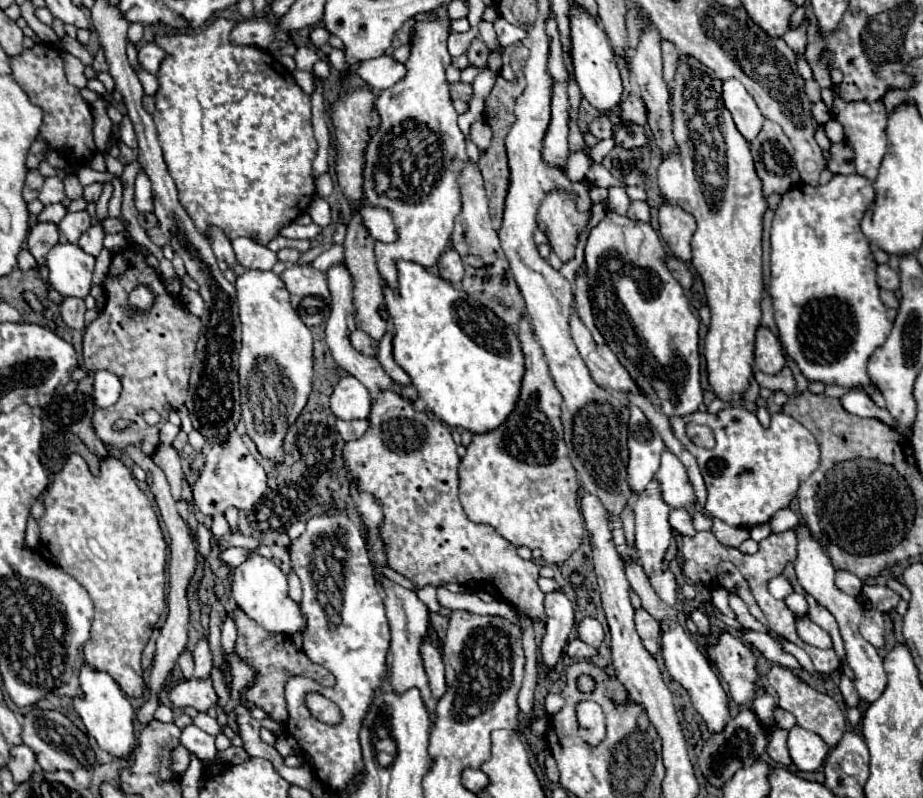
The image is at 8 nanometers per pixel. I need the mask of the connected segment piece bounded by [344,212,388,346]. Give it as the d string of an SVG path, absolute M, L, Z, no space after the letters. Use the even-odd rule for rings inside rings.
M356 212L352 214L352 220L348 222L348 232L346 232L346 240L344 240L344 262L346 262L346 270L350 270L350 276L354 282L354 322L356 322L356 328L370 334L370 340L374 342L374 346L378 346L378 342L382 340L382 336L388 330L388 322L380 314L380 310L384 308L382 276L378 274L378 268L376 268L374 240L368 236L366 228L360 224L360 218L356 216Z

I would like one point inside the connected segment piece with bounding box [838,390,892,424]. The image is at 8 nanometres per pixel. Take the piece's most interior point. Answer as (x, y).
(856, 402)

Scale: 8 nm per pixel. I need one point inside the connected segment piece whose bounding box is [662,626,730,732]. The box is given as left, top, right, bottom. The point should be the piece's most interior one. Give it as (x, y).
(686, 663)

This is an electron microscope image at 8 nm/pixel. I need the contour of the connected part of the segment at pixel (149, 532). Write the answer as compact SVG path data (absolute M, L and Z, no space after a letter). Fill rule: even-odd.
M70 454L62 470L54 476L52 484L42 494L44 514L38 520L42 544L58 558L60 568L80 582L94 602L94 620L90 638L84 646L84 658L98 670L108 672L130 698L142 696L142 668L140 656L152 634L152 626L166 610L166 542L148 496L138 488L132 472L113 457L101 461L100 475L92 476L84 458Z

